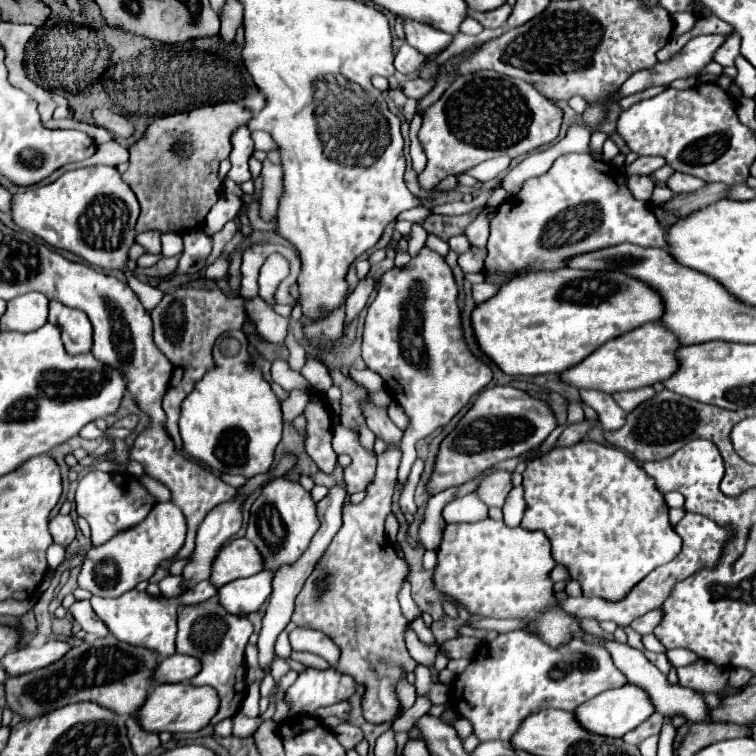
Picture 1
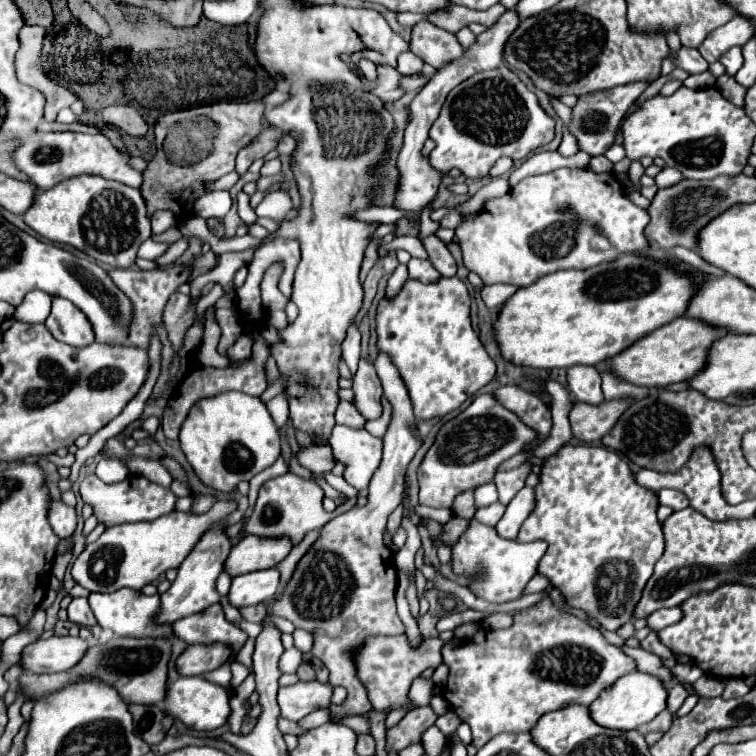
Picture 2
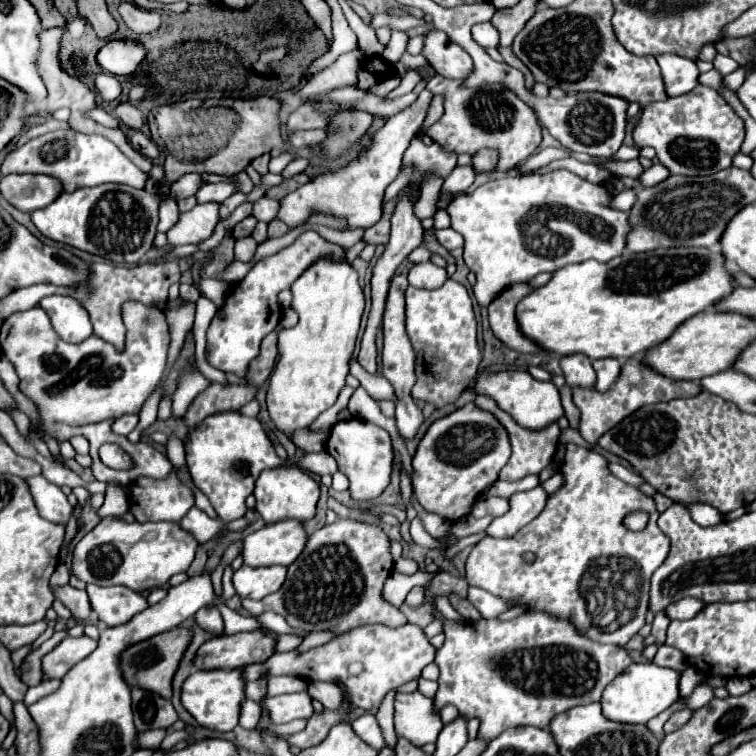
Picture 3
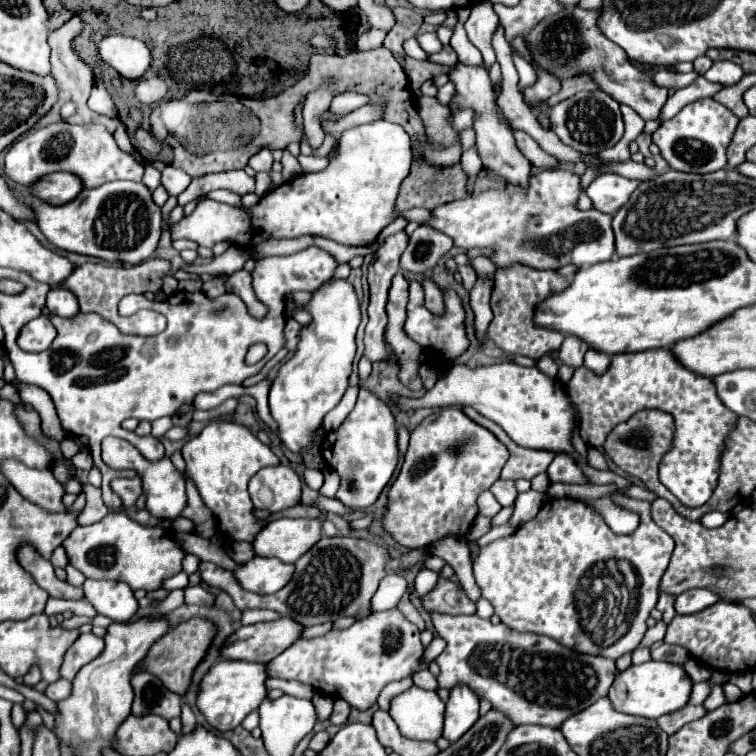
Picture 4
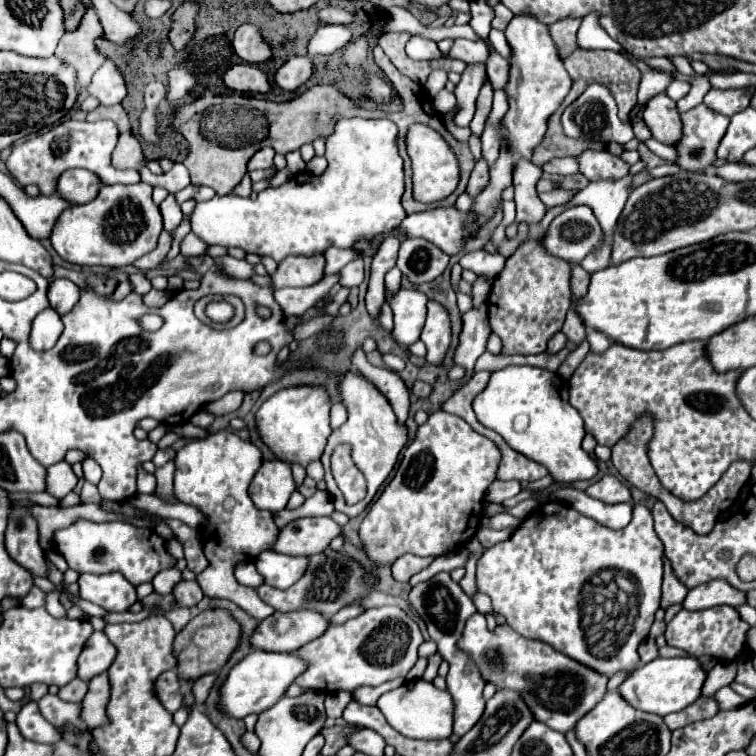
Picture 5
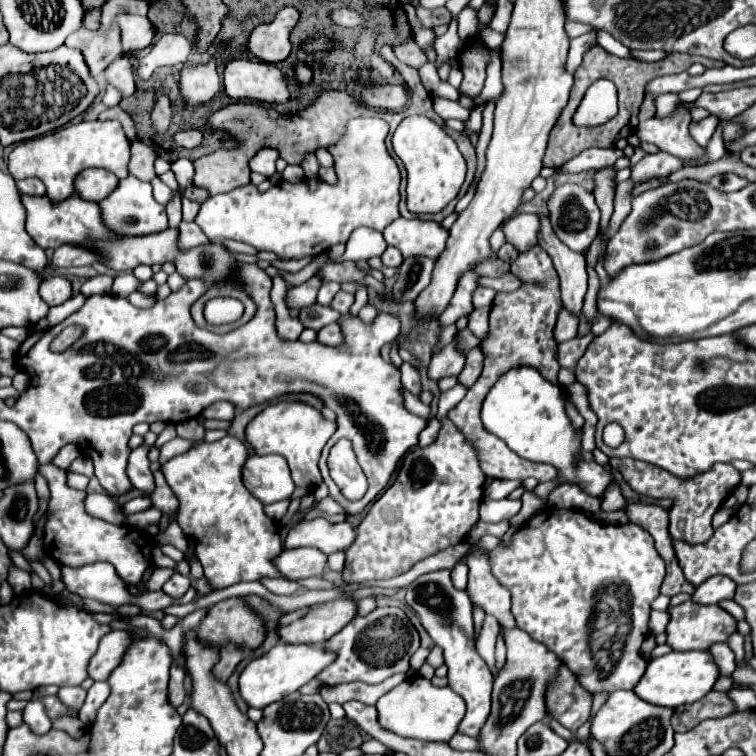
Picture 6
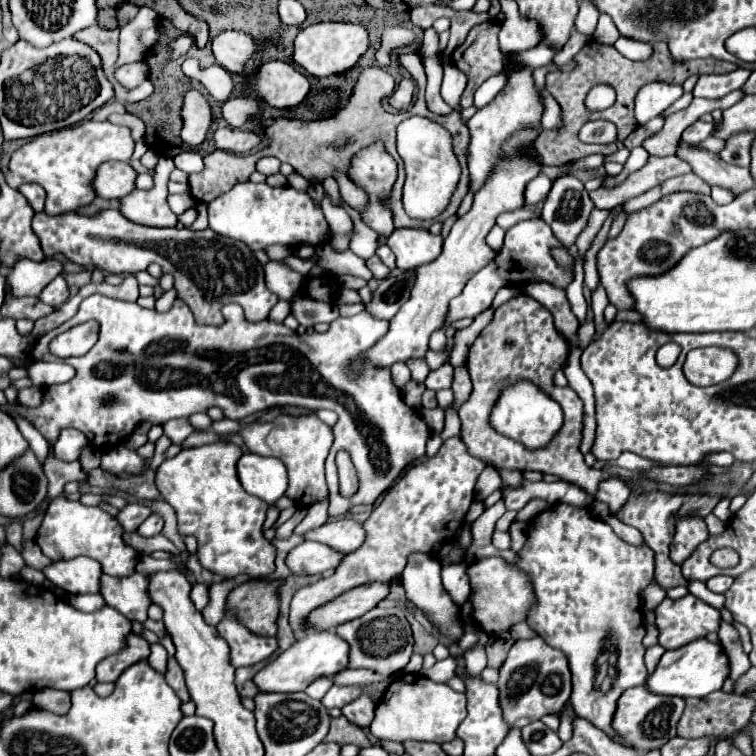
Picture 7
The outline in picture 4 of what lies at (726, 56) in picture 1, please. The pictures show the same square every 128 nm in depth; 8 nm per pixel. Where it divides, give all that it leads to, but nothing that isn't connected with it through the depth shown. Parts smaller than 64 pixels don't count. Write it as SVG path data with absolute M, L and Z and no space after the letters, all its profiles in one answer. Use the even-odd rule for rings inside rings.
M718 60L712 64L712 68L704 74L706 80L712 80L712 82L722 82L726 86L732 86L736 84L740 78L744 76L744 70L728 60Z

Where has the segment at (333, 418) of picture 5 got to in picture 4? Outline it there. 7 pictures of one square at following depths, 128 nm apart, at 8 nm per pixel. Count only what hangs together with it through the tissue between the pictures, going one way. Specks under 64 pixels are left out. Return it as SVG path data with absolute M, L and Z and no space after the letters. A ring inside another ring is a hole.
M350 386L350 388L346 390L346 396L340 400L340 404L326 414L326 418L324 418L324 428L326 428L326 432L336 430L336 428L344 422L344 418L352 412L352 408L354 408L354 404L356 404L356 396L358 396L358 386Z

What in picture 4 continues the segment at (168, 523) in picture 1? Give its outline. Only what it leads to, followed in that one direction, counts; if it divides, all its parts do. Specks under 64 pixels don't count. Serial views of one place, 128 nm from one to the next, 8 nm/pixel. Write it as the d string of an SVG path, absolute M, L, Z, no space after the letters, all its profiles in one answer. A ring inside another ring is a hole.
M135 476L132 479L116 478L112 480L111 488L124 501L124 505L129 508L135 505L142 493L142 481L139 476ZM112 512L92 526L76 528L62 544L68 560L86 578L92 580L122 580L132 590L158 590L164 580L182 570L186 552L178 546L174 534L162 526L144 526L130 520L126 512Z

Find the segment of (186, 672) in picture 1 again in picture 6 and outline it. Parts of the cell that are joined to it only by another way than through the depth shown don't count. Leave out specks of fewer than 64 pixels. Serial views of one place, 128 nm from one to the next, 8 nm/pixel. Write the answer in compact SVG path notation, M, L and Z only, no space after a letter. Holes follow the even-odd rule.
M340 598L294 612L286 612L278 624L278 638L290 644L322 644L356 616L356 602Z

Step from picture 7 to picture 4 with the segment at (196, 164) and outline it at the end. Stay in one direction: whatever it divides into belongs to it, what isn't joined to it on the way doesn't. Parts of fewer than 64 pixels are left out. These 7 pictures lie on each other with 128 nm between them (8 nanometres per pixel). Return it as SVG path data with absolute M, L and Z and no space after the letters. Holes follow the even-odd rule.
M121 124L113 134L115 141L118 147L128 154L133 154L132 152L136 152L136 149L132 146L131 141L128 137L126 127ZM166 166L162 170L162 186L168 190L170 196L178 196L180 192L186 190L186 186L190 184L192 176L188 176L184 170L174 168L174 166Z

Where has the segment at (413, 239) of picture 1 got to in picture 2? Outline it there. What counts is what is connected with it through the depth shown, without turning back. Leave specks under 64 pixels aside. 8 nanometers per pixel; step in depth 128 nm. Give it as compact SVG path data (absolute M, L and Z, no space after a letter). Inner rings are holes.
M412 258L408 262L408 272L410 272L410 278L422 280L422 282L436 282L440 278L438 270L428 260L420 260L420 258Z

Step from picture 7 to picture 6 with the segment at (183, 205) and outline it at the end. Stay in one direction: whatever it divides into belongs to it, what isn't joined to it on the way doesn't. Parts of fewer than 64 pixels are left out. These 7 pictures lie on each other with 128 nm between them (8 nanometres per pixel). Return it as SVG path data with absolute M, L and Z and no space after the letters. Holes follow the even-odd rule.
M154 178L154 180L152 180L152 188L154 188L154 200L156 200L156 202L166 204L166 202L170 200L172 192L170 192L170 188L168 188L164 182L160 182L160 178Z

